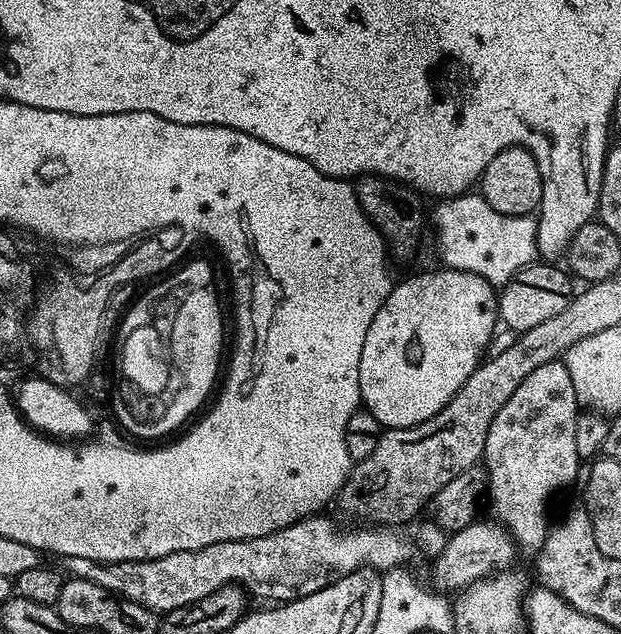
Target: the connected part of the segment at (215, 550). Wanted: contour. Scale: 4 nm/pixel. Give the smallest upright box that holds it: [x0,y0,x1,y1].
[62,516,411,612]

